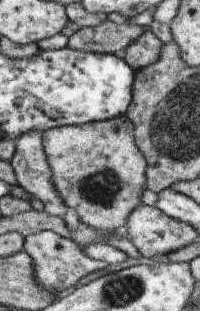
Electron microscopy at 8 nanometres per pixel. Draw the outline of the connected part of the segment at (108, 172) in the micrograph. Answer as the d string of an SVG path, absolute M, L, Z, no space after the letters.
M118 116L77 126L60 126L40 133L41 144L47 159L53 186L66 207L77 213L80 225L90 226L101 232L122 231L125 219L131 209L140 201L141 191L146 188L146 162L136 147L132 122L125 116Z

